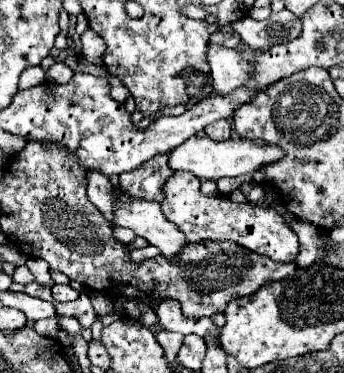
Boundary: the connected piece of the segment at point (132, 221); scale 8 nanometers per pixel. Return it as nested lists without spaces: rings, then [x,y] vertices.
[[[115,200],[115,226],[129,228],[137,236],[143,236],[149,244],[157,246],[165,258],[181,254],[181,250],[189,244],[183,232],[163,216],[161,206],[145,200],[137,200],[137,204],[125,204],[125,208],[117,208]]]

